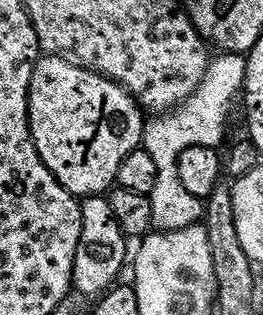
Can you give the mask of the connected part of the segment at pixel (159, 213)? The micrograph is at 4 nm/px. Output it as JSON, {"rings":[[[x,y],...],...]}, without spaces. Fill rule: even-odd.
{"rings":[[[227,52],[226,57],[215,56],[206,72],[206,78],[193,97],[185,105],[155,116],[154,121],[145,126],[144,148],[156,159],[158,168],[158,182],[150,192],[150,206],[152,207],[153,228],[164,233],[174,233],[178,229],[189,229],[199,224],[204,217],[203,198],[193,197],[186,193],[178,178],[178,156],[188,147],[208,147],[209,149],[221,146],[226,137],[226,116],[230,113],[230,104],[239,100],[246,80],[245,56]]]}

